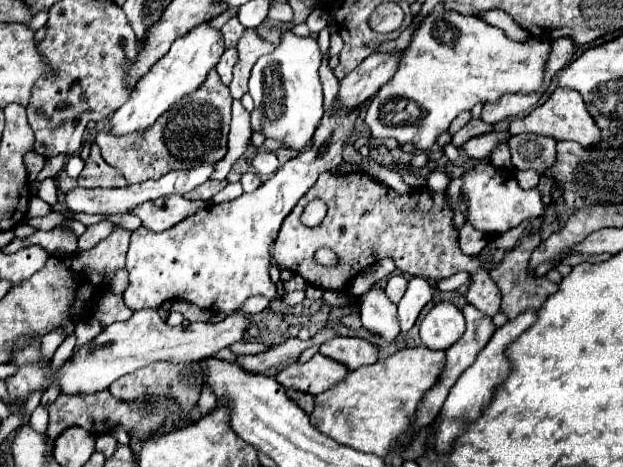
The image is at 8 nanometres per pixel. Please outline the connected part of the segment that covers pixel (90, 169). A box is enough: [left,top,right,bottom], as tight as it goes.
[57,142,129,190]

